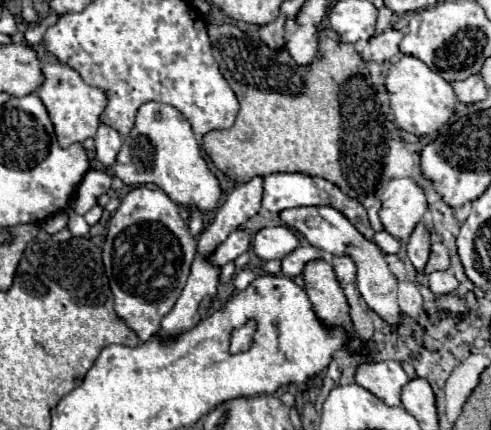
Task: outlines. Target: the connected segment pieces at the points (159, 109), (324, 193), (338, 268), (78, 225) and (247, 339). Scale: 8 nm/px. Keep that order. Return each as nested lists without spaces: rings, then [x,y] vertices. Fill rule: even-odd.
[[[146,102],[136,112],[134,128],[124,136],[124,144],[118,152],[114,174],[124,184],[156,184],[176,204],[190,204],[202,212],[210,212],[218,206],[220,184],[208,170],[206,160],[200,156],[198,140],[184,120],[184,116],[170,104]]]
[[[270,174],[270,176],[264,176],[264,196],[262,196],[262,208],[266,208],[268,212],[282,212],[286,208],[294,208],[294,206],[332,206],[336,210],[340,210],[354,226],[356,230],[366,238],[366,240],[372,240],[374,236],[374,230],[370,228],[370,222],[368,222],[368,216],[366,216],[366,210],[364,206],[346,196],[340,188],[336,188],[332,182],[324,180],[324,178],[312,178],[312,176],[306,176],[306,174]]]
[[[334,256],[332,264],[334,264],[332,268],[334,268],[336,276],[338,276],[338,282],[342,286],[348,284],[348,282],[354,282],[354,278],[356,278],[356,264],[354,264],[352,258],[348,258],[348,256]]]
[[[70,212],[70,222],[68,222],[68,230],[72,232],[72,236],[84,236],[88,230],[90,230],[90,226],[86,224],[86,220],[82,218],[82,216],[78,216],[78,214],[74,214],[74,212]]]
[[[248,320],[242,328],[236,328],[230,336],[230,354],[246,352],[254,344],[254,332],[256,332],[256,320]]]

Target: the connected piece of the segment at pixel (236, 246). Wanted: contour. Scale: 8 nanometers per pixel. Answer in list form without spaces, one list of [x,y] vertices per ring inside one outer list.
[[[234,230],[228,236],[228,240],[216,248],[216,252],[210,256],[210,260],[216,266],[224,266],[226,262],[232,262],[242,252],[246,252],[250,248],[250,244],[252,244],[252,236],[250,236],[248,230]]]

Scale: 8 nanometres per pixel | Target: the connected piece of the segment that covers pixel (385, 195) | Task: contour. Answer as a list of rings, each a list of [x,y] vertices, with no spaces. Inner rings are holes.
[[[394,178],[386,184],[380,200],[380,220],[386,232],[406,242],[414,226],[428,210],[422,188],[412,178]]]

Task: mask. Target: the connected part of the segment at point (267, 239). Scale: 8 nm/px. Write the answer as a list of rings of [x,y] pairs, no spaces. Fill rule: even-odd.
[[[288,226],[262,228],[254,236],[254,252],[262,260],[282,260],[298,248],[298,238]]]

